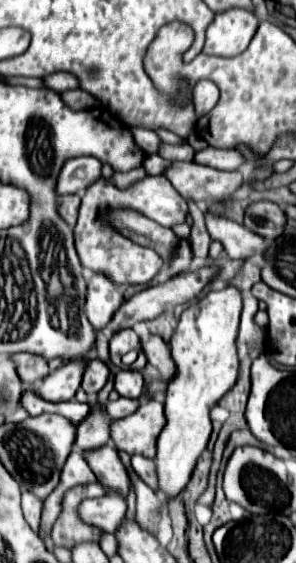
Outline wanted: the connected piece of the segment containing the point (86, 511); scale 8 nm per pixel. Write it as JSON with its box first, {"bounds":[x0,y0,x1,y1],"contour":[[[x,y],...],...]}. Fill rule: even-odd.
{"bounds":[78,495,126,533],"contour":[[[104,495],[100,499],[84,499],[78,505],[80,521],[108,533],[114,533],[116,523],[120,523],[124,513],[126,513],[126,501],[120,499],[118,495],[112,495],[112,497]]]}

